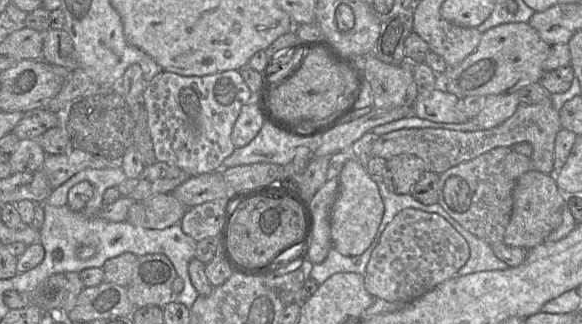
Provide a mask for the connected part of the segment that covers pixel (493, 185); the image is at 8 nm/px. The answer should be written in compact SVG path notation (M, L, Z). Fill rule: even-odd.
M497 147L482 155L462 162L439 174L438 202L462 227L490 245L503 242L513 208L513 190L518 178L533 169L530 157L515 152L511 147Z

